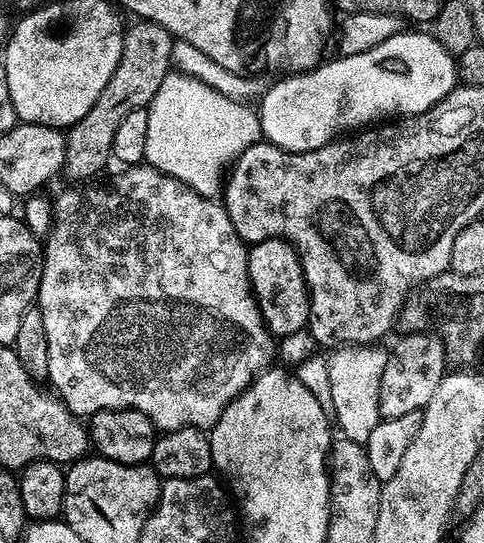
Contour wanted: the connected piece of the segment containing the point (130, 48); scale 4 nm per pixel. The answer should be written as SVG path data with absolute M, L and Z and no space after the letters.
M134 20L127 25L122 39L122 55L108 80L104 84L104 92L96 96L96 104L88 108L88 116L84 116L77 124L65 131L66 152L64 155L64 174L78 180L90 180L111 161L112 139L116 136L116 127L128 112L149 107L156 96L160 84L167 74L171 73L172 48L176 39L160 24L145 20Z

